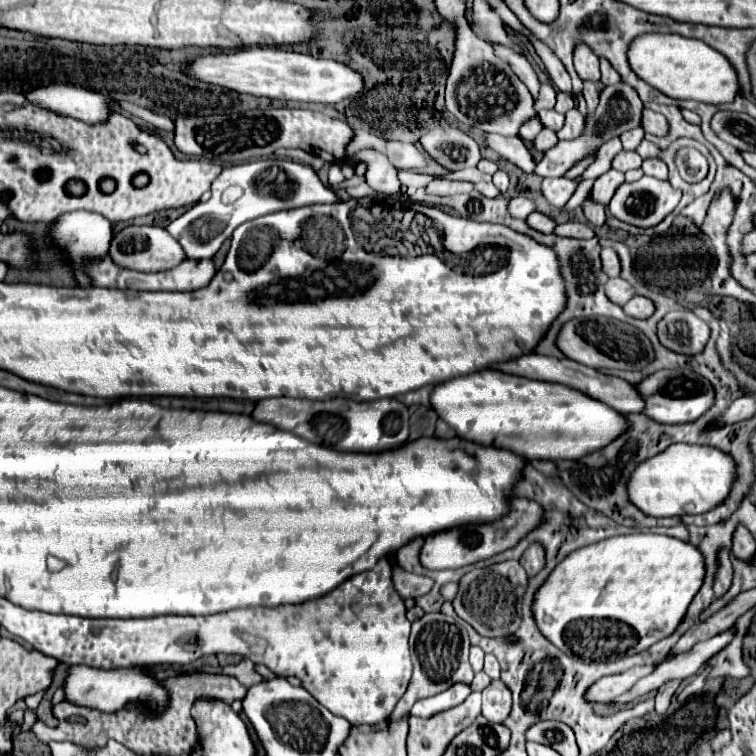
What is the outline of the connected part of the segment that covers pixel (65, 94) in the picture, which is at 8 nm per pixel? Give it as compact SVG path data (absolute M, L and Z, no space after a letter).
M70 85L38 87L28 91L26 99L28 103L34 103L34 107L58 113L62 117L74 117L88 125L106 123L114 113L114 99Z

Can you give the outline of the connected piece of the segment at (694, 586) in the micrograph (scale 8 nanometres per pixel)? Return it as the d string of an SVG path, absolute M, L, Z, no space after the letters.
M620 535L602 539L598 543L580 547L572 551L564 561L560 561L554 571L546 577L546 581L538 587L532 603L532 615L540 629L540 633L552 641L558 649L568 649L564 639L564 629L568 623L576 619L596 619L592 613L604 613L604 619L622 621L630 625L634 637L638 637L636 645L632 645L634 653L648 649L650 645L658 643L660 639L668 637L678 623L682 621L692 597L702 587L704 579L704 561L696 547L686 541L666 537L666 535Z

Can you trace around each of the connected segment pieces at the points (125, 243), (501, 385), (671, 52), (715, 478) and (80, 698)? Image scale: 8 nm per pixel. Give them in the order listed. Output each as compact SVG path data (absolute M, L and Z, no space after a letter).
M156 225L122 229L120 233L116 233L116 237L110 243L110 255L120 267L134 271L164 271L180 265L186 259L180 243L174 237L170 237L170 233L164 227Z
M484 369L436 385L430 405L458 437L502 447L524 459L580 459L618 439L626 421L612 407L564 385Z
M646 33L636 37L628 49L630 69L648 85L662 91L672 99L692 99L702 103L730 103L738 93L736 71L722 53L714 51L710 45L698 39L688 39L682 35L662 35Z
M670 445L670 449L658 453L658 457L650 457L634 469L628 481L628 497L630 503L636 505L644 515L650 517L682 517L682 515L698 515L720 505L734 481L734 461L730 455L702 445Z
M76 665L76 667L70 667L68 679L64 683L64 691L66 691L66 701L100 709L104 713L120 711L124 709L124 705L128 705L134 699L138 699L138 703L146 705L150 711L162 709L168 703L168 691L160 685L160 681L152 679L142 667L102 671L102 669L90 669L86 665Z

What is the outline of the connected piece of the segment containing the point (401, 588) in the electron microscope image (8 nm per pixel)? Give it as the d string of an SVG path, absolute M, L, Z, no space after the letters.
M392 565L392 585L394 589L400 593L400 597L408 599L408 597L420 597L424 595L428 589L432 589L432 579L424 577L424 575L416 575L416 573L408 573L404 571L400 565Z

